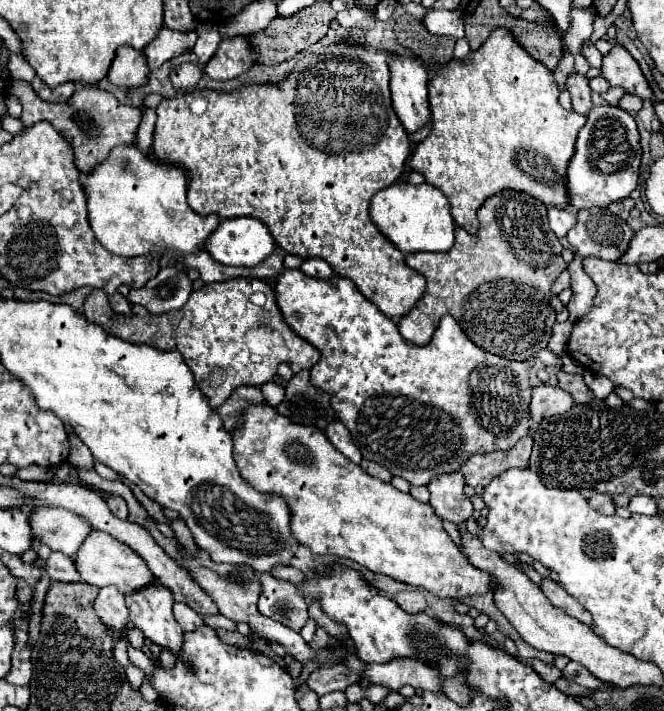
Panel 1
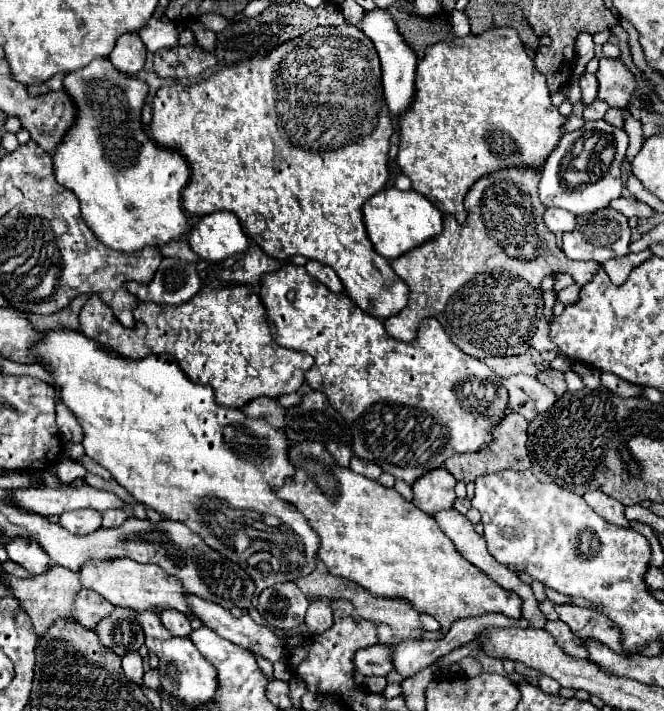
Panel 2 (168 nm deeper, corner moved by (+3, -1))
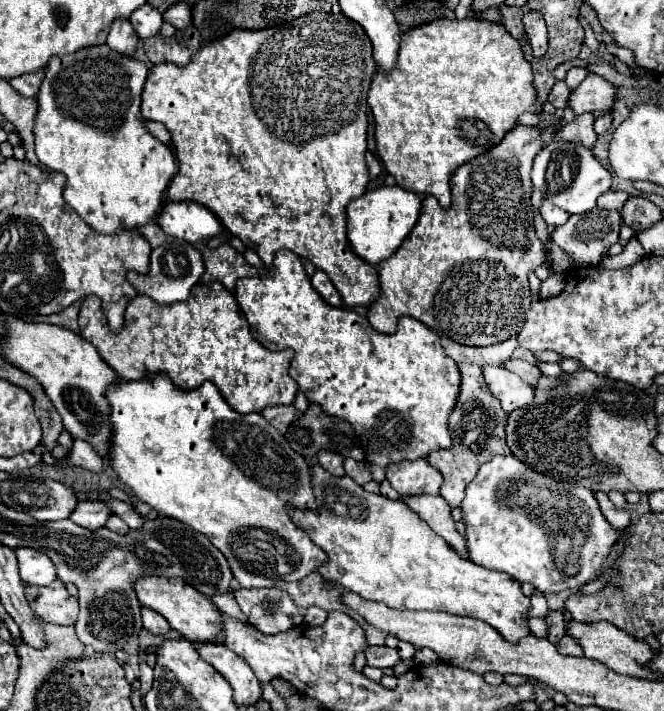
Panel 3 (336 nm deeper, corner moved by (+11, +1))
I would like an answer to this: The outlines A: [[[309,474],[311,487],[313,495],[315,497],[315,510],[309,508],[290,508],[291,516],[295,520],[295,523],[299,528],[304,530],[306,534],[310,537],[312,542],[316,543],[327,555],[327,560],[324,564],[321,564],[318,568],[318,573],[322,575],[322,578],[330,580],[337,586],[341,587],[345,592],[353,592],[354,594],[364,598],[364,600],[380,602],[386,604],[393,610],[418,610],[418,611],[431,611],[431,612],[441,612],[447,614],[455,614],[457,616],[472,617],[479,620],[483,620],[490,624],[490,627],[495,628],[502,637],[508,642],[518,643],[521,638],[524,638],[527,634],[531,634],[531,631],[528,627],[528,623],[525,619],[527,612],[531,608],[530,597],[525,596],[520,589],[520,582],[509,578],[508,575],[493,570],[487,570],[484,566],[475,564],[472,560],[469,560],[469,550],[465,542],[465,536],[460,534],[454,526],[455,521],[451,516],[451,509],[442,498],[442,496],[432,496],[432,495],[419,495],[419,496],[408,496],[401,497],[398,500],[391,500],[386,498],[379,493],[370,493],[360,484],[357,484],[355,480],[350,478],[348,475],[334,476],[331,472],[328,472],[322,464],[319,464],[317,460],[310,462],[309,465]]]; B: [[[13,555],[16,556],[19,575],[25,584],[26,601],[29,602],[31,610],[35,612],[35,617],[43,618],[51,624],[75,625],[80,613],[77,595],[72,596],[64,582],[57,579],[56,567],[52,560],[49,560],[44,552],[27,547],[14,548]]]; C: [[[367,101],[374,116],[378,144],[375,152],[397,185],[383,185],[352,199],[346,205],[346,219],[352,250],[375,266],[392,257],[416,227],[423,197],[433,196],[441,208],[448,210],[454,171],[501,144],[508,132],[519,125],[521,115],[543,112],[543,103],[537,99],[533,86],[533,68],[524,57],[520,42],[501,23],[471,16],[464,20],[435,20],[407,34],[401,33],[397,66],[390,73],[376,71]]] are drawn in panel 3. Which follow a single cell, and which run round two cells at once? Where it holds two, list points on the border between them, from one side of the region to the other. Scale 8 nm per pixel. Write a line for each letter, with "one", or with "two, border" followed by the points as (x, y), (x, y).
A: two, border (401, 498), (458, 553), (468, 559)
B: two, border (56, 579), (42, 586), (25, 585)
C: two, border (396, 185), (410, 191), (423, 196)

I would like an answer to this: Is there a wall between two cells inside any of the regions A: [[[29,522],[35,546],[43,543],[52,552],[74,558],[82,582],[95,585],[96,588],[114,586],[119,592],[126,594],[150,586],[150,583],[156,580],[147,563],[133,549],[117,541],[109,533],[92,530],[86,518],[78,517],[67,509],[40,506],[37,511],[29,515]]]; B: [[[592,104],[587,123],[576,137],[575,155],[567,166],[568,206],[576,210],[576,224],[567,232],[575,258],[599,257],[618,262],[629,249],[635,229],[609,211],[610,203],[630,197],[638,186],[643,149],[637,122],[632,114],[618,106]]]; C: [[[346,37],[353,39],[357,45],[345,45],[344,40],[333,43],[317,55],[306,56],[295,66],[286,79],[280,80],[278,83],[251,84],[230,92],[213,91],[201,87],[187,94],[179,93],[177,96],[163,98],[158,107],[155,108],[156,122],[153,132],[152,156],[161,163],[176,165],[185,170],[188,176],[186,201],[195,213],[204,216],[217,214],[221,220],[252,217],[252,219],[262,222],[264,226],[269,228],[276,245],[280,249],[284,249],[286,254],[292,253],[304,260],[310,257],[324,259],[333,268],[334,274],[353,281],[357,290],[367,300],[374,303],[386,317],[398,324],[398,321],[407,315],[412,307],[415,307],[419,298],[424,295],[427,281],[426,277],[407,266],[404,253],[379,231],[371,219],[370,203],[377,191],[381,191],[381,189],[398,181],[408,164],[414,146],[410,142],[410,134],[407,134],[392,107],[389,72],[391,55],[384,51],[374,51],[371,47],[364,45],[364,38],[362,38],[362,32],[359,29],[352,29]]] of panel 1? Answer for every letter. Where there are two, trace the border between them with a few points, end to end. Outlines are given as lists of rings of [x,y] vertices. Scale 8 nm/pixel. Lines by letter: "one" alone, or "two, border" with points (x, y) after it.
A: two, border (91, 529), (84, 537), (74, 557)
B: two, border (607, 208), (587, 207), (576, 210)
C: one

